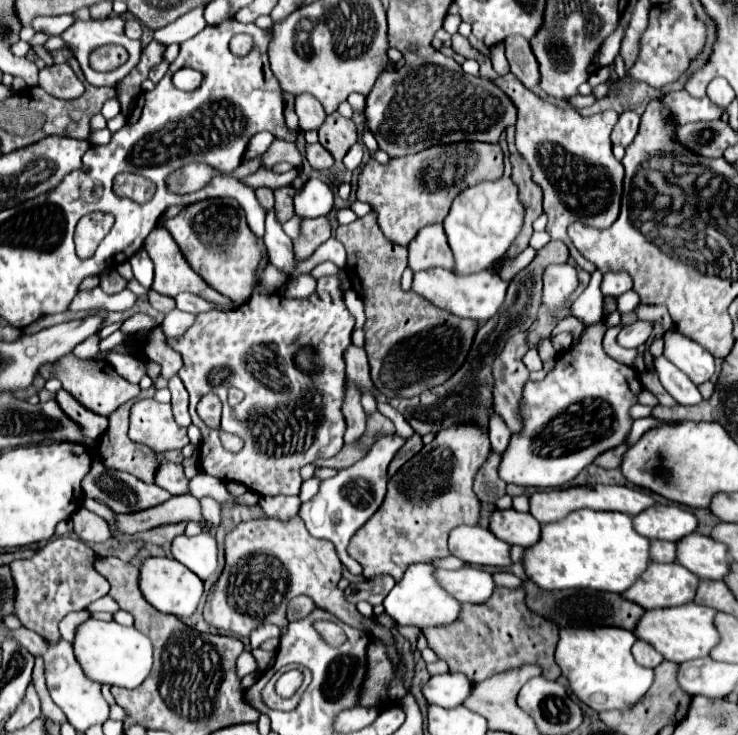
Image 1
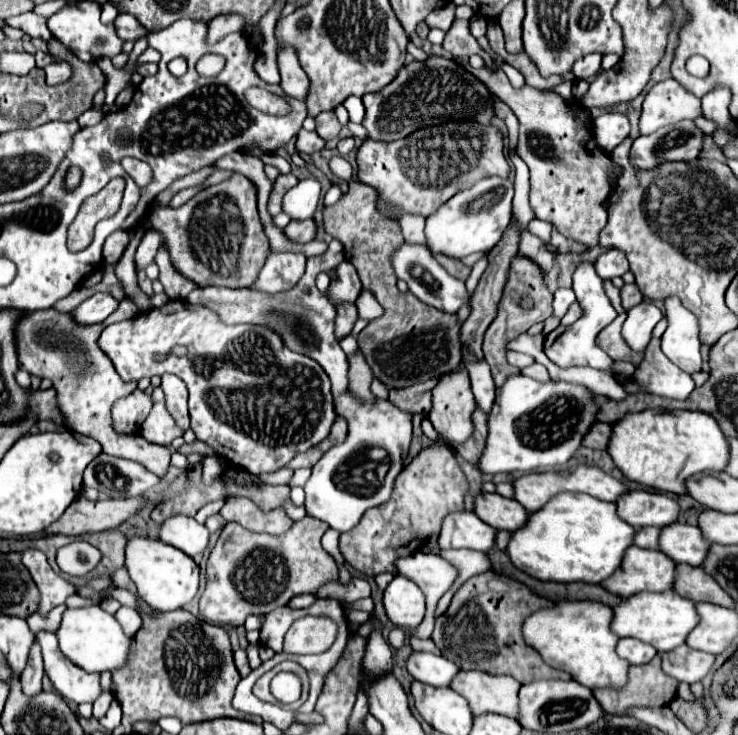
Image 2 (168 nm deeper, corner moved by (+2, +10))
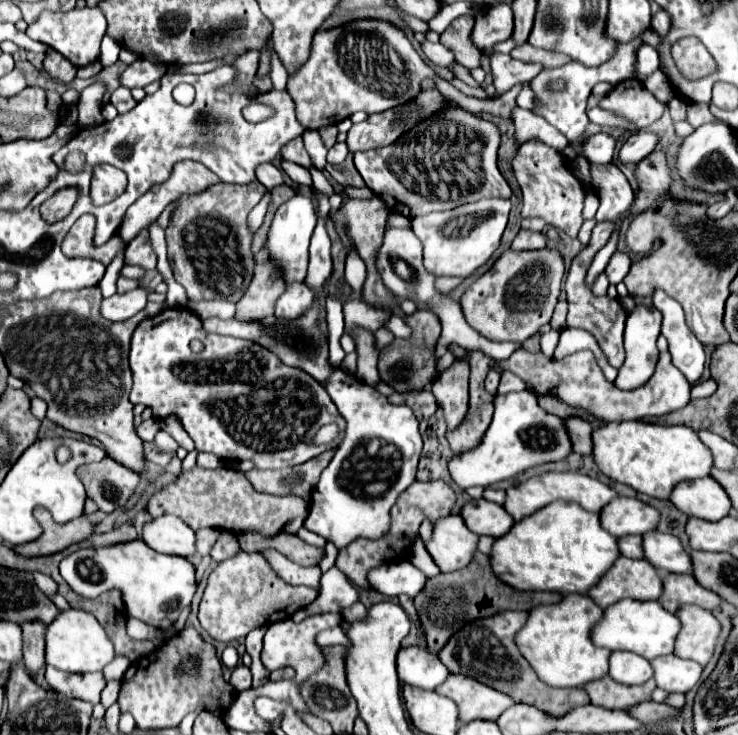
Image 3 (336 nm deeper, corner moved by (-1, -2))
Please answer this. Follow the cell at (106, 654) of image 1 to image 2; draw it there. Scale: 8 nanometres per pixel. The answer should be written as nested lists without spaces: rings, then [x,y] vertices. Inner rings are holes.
[[[88,606],[88,608],[68,608],[62,616],[62,624],[58,628],[58,642],[60,650],[82,670],[86,672],[114,672],[118,668],[124,668],[128,664],[130,656],[130,644],[132,640],[124,634],[118,620],[104,612],[100,606]]]

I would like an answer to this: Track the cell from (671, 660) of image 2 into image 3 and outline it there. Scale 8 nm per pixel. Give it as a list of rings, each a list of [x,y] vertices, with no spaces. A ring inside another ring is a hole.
[[[675,654],[661,656],[649,660],[653,664],[653,678],[657,682],[657,688],[665,692],[689,692],[697,682],[703,672],[703,666],[697,662],[681,660]]]

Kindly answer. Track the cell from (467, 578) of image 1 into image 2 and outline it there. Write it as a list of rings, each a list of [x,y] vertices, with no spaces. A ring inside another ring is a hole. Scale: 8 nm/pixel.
[[[422,552],[404,556],[396,562],[400,574],[414,580],[426,594],[425,618],[414,630],[418,638],[429,638],[434,630],[436,602],[456,582],[458,570],[440,556],[428,556]]]

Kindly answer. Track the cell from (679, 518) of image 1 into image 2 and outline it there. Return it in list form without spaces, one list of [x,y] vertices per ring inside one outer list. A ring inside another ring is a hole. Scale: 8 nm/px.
[[[632,490],[626,496],[622,496],[618,502],[618,516],[626,520],[628,524],[634,524],[634,528],[654,526],[664,528],[668,524],[674,524],[678,520],[680,506],[676,500],[662,492],[644,492],[644,490]]]

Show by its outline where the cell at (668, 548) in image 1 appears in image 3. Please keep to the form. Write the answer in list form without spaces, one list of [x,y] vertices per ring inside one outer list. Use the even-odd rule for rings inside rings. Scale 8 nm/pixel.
[[[623,536],[619,538],[621,544],[621,554],[627,558],[643,558],[643,548],[641,548],[641,536]]]

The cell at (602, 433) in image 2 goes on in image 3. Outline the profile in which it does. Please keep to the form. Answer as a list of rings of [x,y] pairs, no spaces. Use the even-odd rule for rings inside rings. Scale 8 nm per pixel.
[[[571,416],[571,418],[565,418],[565,428],[569,432],[569,440],[573,440],[573,452],[579,452],[579,454],[593,452],[591,422],[587,422],[585,418],[579,418],[579,416]]]

